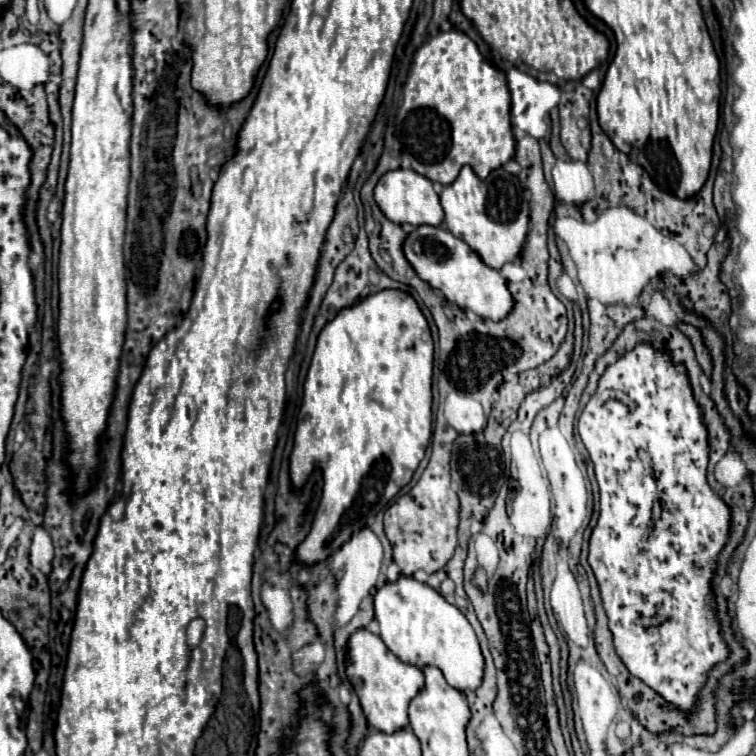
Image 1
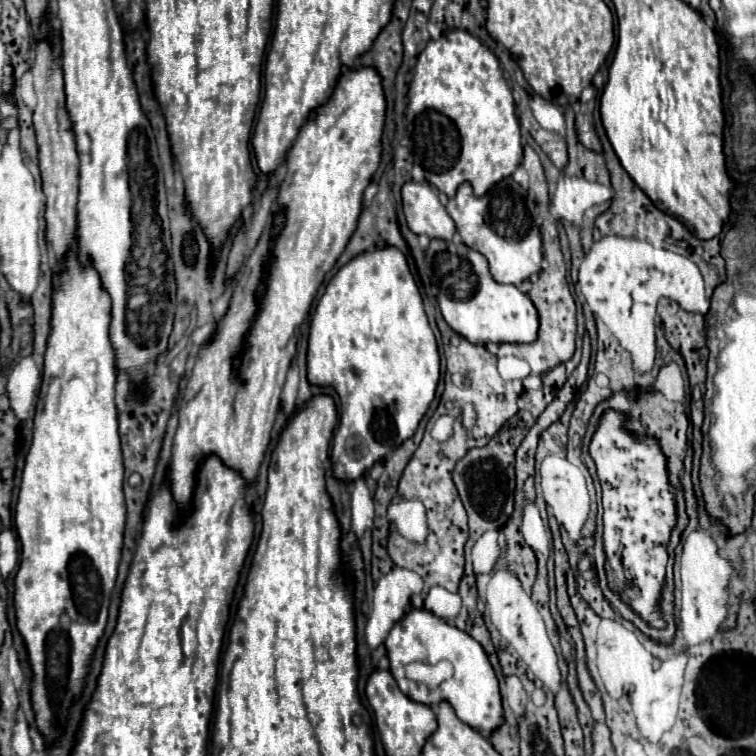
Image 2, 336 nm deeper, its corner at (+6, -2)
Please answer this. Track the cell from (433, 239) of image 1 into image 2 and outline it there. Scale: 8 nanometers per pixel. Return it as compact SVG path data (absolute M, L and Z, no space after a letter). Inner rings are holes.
M432 240L426 250L426 264L438 282L438 304L444 320L452 330L470 342L534 342L538 334L538 314L532 300L512 284L498 284L490 272L486 258L468 248L446 240Z

